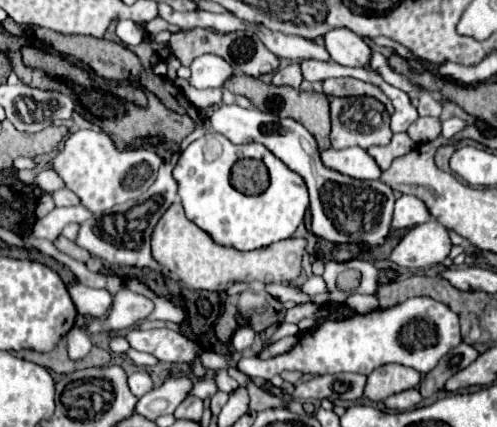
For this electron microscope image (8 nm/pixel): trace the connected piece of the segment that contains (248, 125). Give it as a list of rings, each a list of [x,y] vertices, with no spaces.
[[[221,106],[211,114],[211,126],[215,132],[227,136],[233,144],[259,142],[283,160],[293,172],[297,172],[309,188],[309,210],[313,214],[313,234],[333,244],[363,244],[367,248],[381,246],[393,222],[395,194],[393,188],[381,180],[355,180],[337,170],[327,168],[321,162],[321,152],[309,130],[291,118],[279,118],[257,108]]]

